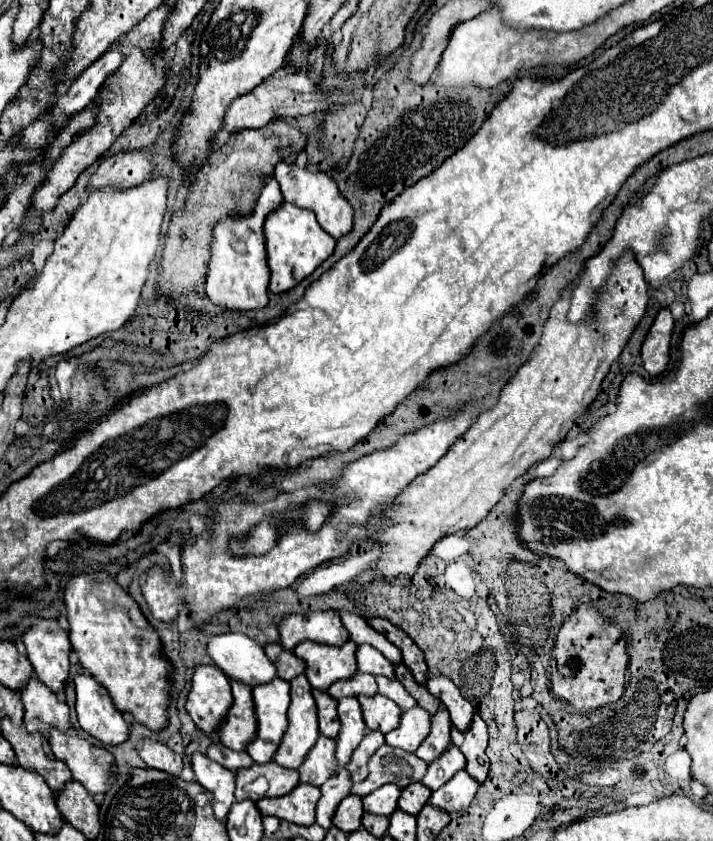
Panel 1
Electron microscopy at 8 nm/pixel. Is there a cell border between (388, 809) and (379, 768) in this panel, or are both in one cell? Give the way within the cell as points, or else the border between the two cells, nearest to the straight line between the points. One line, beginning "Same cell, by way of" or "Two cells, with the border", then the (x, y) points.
Two cells, with the border (363, 798), (388, 783), (396, 783), (396, 785), (402, 788)

